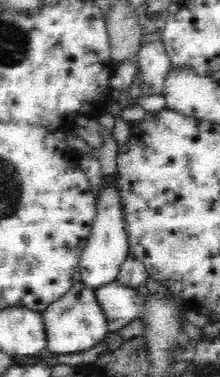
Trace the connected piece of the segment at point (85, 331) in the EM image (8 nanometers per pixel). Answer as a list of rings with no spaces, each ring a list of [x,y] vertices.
[[[84,282],[73,285],[60,299],[48,304],[41,312],[46,332],[46,348],[50,353],[78,353],[88,351],[102,342],[109,332],[107,328],[107,316],[103,314],[103,308],[95,298],[95,290]]]

